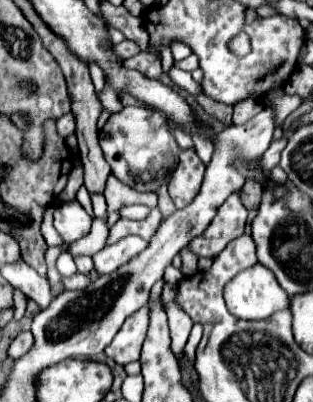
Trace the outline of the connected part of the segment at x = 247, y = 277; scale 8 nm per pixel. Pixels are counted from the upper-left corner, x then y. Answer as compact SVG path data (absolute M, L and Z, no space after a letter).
M256 263L252 269L246 269L242 273L238 273L224 289L224 299L226 299L226 307L232 315L246 319L246 321L262 321L270 315L274 315L276 311L282 311L290 305L290 297L288 293L278 285L274 273L270 269L266 269L264 265Z

